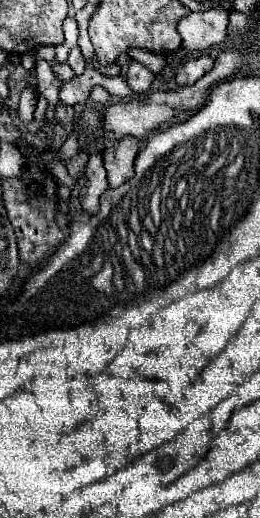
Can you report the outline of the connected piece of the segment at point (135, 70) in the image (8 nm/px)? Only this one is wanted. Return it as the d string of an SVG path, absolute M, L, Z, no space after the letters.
M133 61L133 63L129 65L129 69L127 69L127 85L129 85L135 93L145 93L145 91L151 87L153 79L155 79L155 75L153 75L145 65L141 65L141 63L137 63L137 61Z

